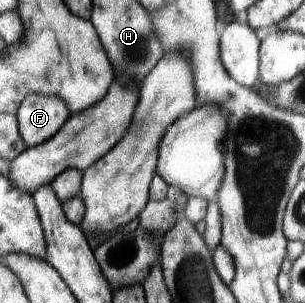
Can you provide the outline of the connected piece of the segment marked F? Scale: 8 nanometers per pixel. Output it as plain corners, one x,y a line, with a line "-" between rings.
27,95
16,111
19,131
27,148
49,141
72,116
70,105
55,95

